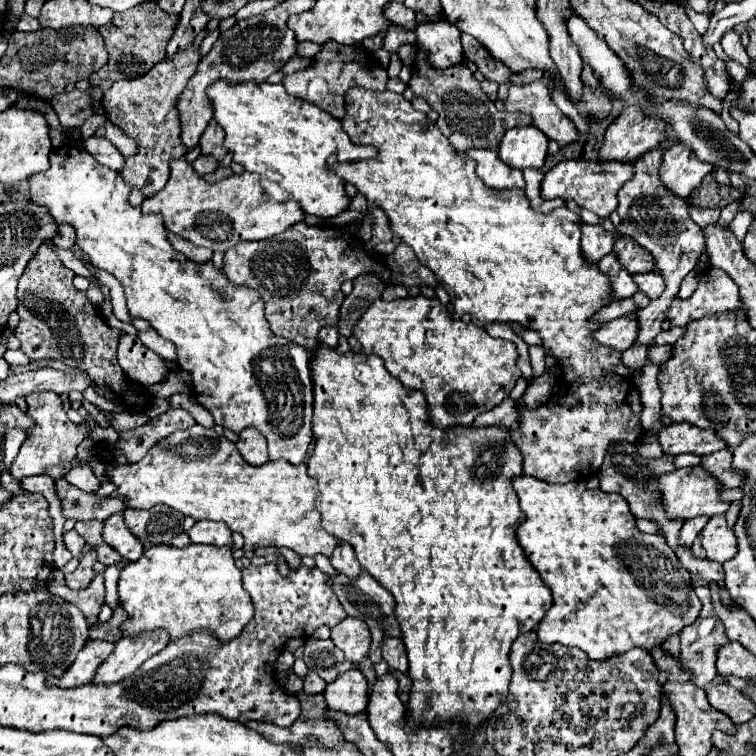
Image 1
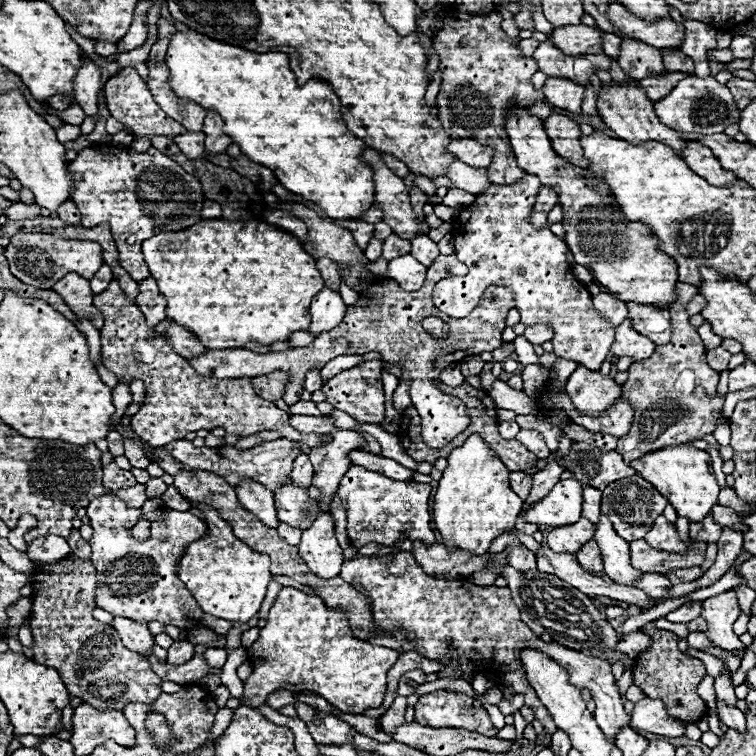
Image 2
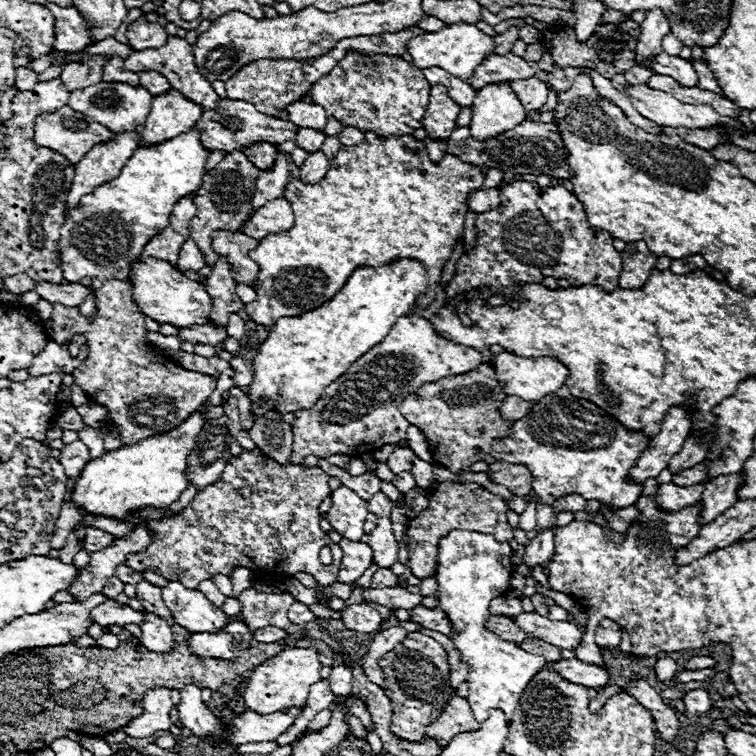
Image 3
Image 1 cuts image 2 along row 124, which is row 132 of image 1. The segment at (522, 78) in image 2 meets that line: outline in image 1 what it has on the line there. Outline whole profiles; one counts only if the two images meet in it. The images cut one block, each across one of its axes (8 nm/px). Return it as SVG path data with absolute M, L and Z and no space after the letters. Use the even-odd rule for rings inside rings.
M418 52L412 62L412 78L408 86L414 90L416 96L426 98L430 106L440 114L436 126L442 130L442 134L450 140L450 144L458 152L466 152L468 148L498 150L500 140L508 128L532 124L530 116L502 116L494 106L494 102L482 92L480 82L464 64L452 66L448 70L426 68L424 54Z

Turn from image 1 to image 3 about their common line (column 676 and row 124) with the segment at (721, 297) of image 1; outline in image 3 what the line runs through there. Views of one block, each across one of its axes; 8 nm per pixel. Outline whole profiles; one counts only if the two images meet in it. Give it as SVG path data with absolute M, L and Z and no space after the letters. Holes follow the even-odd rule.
M298 100L296 104L290 104L286 110L288 110L288 120L294 122L296 126L312 128L318 132L322 132L326 126L326 112L324 112L324 108L320 108L316 104Z

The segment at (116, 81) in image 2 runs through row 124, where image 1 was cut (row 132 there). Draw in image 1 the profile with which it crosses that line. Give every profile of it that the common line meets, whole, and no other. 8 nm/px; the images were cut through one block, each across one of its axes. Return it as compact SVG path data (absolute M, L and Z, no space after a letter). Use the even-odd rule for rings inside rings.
M188 46L186 50L168 56L152 72L136 78L136 80L120 80L112 84L108 92L102 96L102 108L106 116L130 138L138 142L138 154L126 158L122 178L130 186L138 186L144 196L160 192L170 178L170 160L180 158L188 152L184 142L180 140L180 114L178 114L178 98L184 92L188 80L196 72L196 64L200 62L200 46Z

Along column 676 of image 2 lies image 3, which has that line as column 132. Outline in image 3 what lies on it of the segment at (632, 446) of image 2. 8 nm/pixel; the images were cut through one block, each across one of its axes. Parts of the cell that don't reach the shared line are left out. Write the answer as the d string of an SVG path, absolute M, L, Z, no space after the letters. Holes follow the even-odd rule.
M106 280L104 286L96 290L94 320L86 318L78 308L66 308L64 304L54 304L52 318L52 340L58 344L64 344L74 336L74 332L84 332L84 336L88 336L88 360L72 372L74 382L92 402L108 408L110 426L120 432L124 444L128 446L180 426L216 388L212 376L186 370L154 352L154 348L146 342L144 316L132 298L132 284L126 280Z

